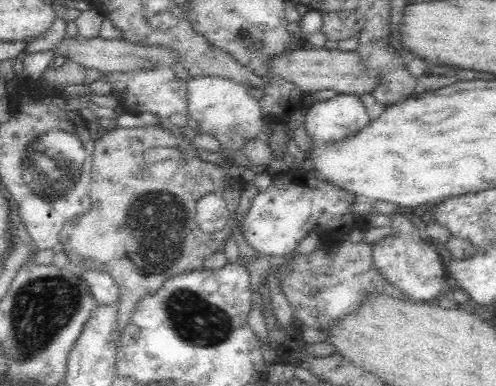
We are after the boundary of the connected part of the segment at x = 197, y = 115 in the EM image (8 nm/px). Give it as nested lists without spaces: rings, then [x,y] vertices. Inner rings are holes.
[[[192,77],[186,87],[186,117],[194,119],[200,125],[200,131],[212,135],[224,149],[240,149],[242,143],[254,135],[262,135],[266,119],[260,111],[258,101],[250,95],[246,85],[240,85],[224,77]]]

